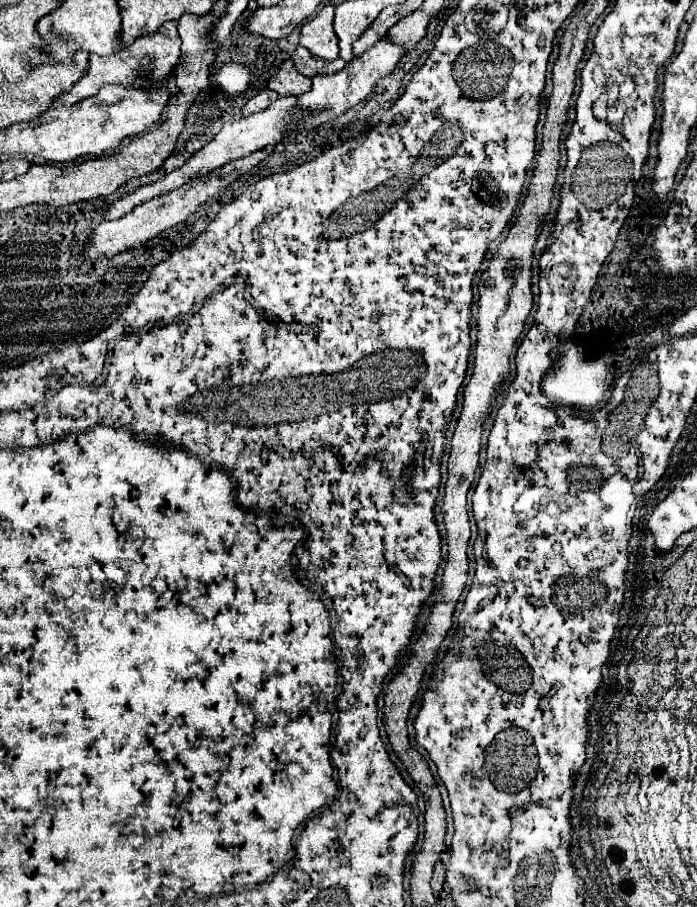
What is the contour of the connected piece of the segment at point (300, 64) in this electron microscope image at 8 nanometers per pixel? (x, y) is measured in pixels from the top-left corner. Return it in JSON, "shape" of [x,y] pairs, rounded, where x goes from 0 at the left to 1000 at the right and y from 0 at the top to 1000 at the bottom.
{"shape":[[[429,51],[429,53],[420,57],[418,64],[420,64],[420,68],[423,68],[423,75],[426,75],[435,84],[440,84],[440,86],[449,86],[449,84],[455,84],[455,82],[481,82],[481,79],[492,77],[492,73],[495,73],[495,66],[489,66],[489,64],[484,64],[484,66],[478,66],[478,68],[461,66],[461,64],[443,60],[443,55],[438,55],[435,51]]]}

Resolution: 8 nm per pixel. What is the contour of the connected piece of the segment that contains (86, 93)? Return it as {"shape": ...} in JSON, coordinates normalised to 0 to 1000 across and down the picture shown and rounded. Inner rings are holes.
{"shape":[[[237,24],[225,35],[211,37],[208,42],[197,42],[188,51],[174,53],[171,57],[165,57],[162,62],[131,62],[131,73],[125,77],[125,82],[113,88],[113,93],[108,93],[102,97],[99,104],[90,106],[90,115],[110,115],[119,108],[136,106],[142,101],[145,95],[151,93],[194,93],[194,95],[214,95],[222,90],[231,90],[245,77],[248,73],[257,68],[257,53],[260,53],[260,42],[254,35],[254,24]]]}

